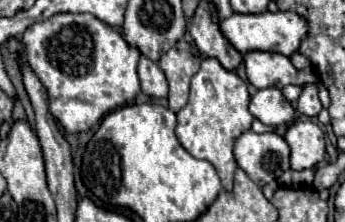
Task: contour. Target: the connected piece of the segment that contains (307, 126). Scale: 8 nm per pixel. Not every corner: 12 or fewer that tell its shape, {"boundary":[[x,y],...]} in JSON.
{"boundary":[[311,119],[285,133],[291,169],[325,159],[325,135]]}

